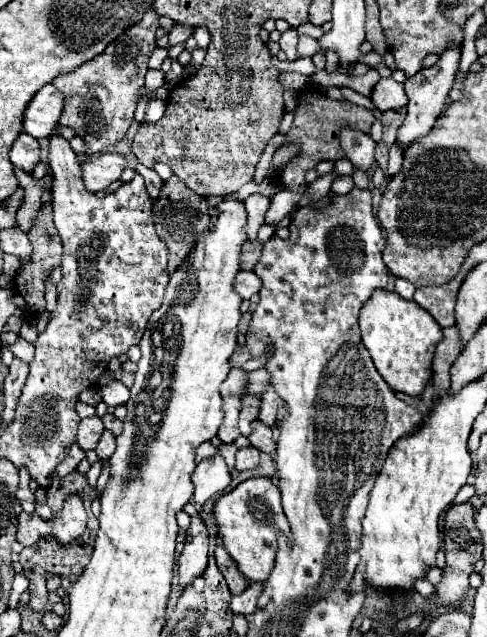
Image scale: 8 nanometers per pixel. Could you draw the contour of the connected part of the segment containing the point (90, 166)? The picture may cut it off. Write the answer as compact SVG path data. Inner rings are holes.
M102 153L100 157L82 163L84 185L92 193L108 189L110 183L120 179L120 175L126 167L128 167L128 161L126 161L124 155L120 155L120 153Z

